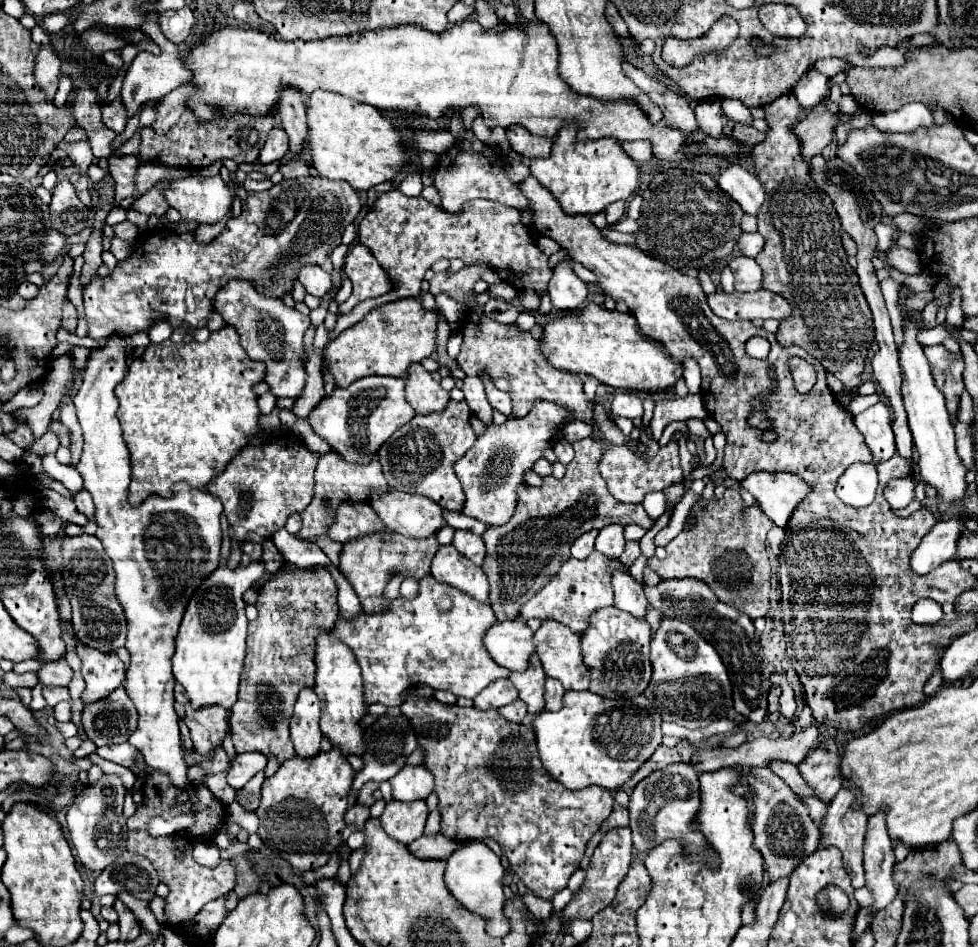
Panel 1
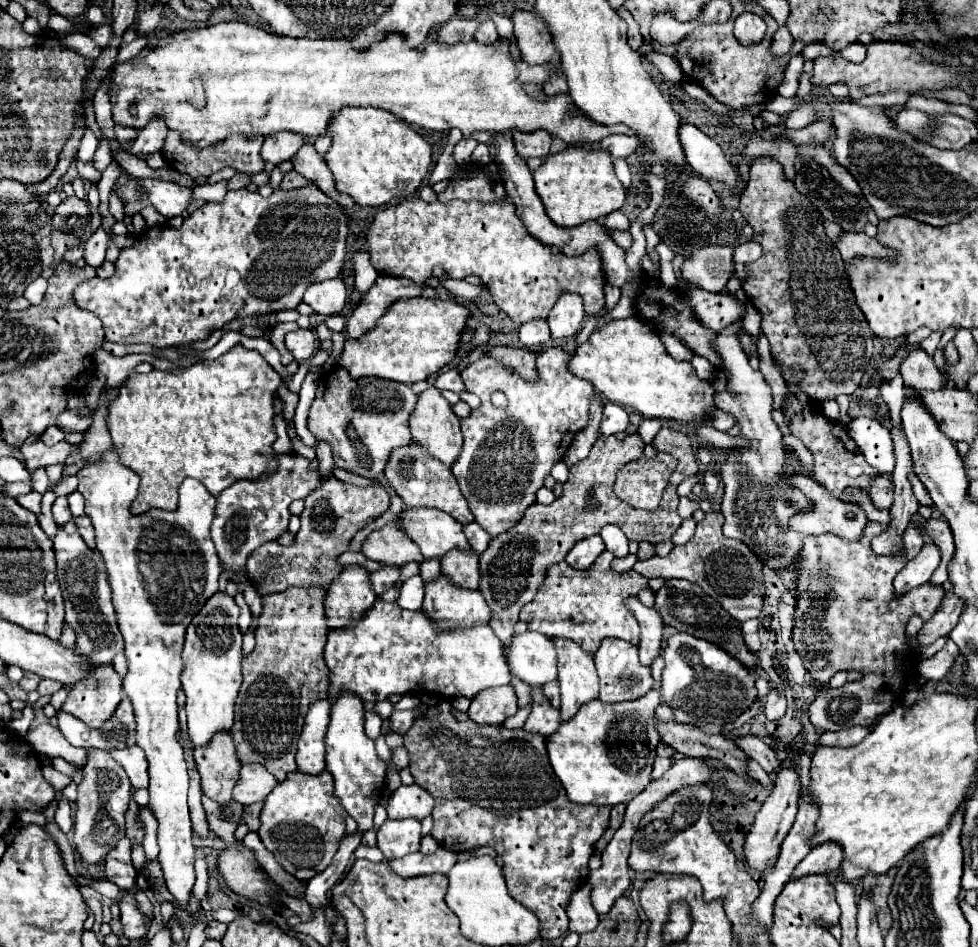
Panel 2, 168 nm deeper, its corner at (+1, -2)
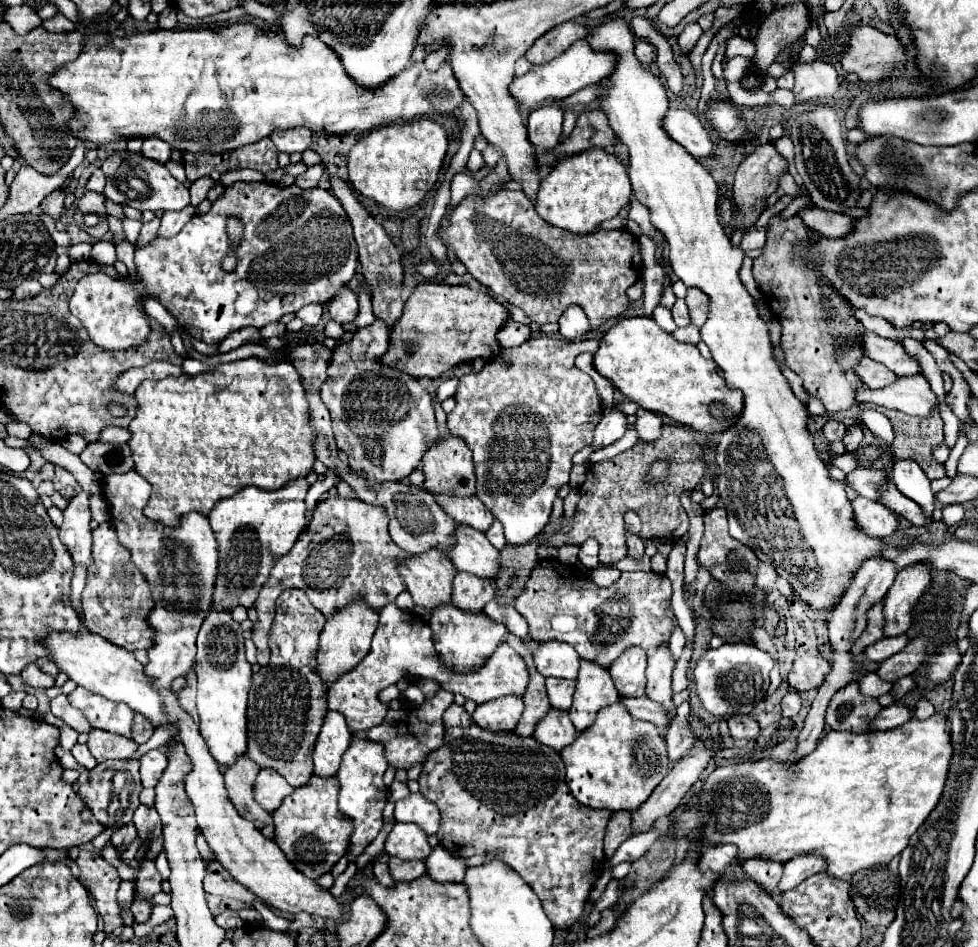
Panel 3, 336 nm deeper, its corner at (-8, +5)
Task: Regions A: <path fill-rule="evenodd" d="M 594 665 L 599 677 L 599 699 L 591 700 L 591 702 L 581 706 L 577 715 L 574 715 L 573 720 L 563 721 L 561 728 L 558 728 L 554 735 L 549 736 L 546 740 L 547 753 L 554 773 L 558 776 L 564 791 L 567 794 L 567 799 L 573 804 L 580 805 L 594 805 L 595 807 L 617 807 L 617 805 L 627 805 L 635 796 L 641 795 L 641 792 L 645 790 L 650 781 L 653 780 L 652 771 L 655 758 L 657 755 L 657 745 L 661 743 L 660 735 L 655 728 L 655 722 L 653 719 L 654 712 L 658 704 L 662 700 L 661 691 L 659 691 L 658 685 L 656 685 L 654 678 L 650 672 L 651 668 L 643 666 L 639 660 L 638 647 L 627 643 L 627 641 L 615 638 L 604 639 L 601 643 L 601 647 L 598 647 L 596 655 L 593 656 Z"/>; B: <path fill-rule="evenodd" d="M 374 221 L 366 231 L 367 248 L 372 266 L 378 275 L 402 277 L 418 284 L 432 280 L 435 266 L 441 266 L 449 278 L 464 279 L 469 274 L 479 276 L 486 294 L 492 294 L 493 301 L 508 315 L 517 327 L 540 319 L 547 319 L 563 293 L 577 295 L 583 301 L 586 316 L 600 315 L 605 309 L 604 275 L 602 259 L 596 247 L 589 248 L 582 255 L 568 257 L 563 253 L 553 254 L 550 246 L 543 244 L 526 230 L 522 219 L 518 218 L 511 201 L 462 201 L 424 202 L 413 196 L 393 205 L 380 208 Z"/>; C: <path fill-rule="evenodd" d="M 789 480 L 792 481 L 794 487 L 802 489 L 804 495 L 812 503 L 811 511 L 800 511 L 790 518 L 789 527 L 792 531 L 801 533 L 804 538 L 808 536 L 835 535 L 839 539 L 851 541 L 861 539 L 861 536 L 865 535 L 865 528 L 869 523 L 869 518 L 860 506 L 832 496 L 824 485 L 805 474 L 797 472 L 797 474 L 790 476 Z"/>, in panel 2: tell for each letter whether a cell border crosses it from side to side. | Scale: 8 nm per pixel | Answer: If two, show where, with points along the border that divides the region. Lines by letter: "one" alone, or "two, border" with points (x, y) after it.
A: two, border (656, 685), (633, 700), (612, 703), (599, 699)
B: one
C: one

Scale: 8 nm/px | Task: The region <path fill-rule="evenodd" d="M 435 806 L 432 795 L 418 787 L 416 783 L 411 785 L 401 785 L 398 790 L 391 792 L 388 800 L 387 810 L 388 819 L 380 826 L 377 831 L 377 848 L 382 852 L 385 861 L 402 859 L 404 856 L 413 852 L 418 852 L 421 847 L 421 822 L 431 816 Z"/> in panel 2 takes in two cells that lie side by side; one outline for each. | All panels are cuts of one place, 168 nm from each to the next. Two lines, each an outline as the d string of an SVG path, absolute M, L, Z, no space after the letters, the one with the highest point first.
M414 783L401 785L398 790L391 792L385 809L390 820L413 819L422 822L432 815L434 806L432 795Z
M386 819L377 831L377 848L385 861L402 859L421 847L421 822L413 819Z

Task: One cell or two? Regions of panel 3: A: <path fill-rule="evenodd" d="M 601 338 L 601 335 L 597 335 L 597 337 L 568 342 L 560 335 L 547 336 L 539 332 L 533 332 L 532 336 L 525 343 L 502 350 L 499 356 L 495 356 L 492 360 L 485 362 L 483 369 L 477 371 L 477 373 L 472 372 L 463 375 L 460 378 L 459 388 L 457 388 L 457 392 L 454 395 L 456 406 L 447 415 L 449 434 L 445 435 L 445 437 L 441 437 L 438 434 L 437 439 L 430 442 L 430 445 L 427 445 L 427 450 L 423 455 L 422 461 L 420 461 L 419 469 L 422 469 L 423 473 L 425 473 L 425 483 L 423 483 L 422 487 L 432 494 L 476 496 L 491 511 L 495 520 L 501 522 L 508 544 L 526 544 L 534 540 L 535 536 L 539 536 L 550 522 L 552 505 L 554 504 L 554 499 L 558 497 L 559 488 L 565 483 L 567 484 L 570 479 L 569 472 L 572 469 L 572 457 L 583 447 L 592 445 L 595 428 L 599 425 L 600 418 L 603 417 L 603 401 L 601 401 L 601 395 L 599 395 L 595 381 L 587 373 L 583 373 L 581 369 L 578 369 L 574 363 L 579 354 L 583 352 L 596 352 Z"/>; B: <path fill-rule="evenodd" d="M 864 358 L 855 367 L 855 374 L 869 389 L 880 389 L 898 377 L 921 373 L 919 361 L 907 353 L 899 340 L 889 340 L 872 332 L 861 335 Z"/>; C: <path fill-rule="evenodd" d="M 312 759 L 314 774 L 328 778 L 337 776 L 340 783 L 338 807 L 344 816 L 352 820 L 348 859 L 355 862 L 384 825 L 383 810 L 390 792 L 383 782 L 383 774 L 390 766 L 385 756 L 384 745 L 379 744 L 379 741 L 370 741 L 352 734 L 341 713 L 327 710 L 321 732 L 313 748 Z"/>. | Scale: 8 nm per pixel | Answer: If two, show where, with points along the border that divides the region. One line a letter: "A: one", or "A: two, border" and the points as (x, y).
A: two, border (449, 430), (459, 435), (466, 442), (471, 452), (475, 476), (475, 495)
B: two, border (864, 356), (866, 355), (884, 364), (898, 376)
C: two, border (352, 734), (346, 749), (341, 755), (336, 775)

